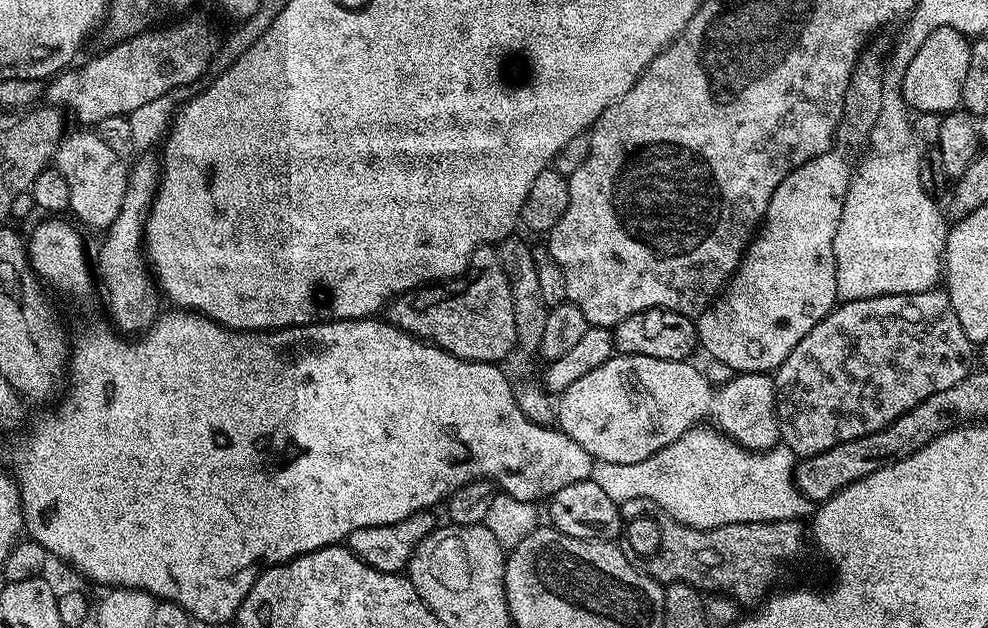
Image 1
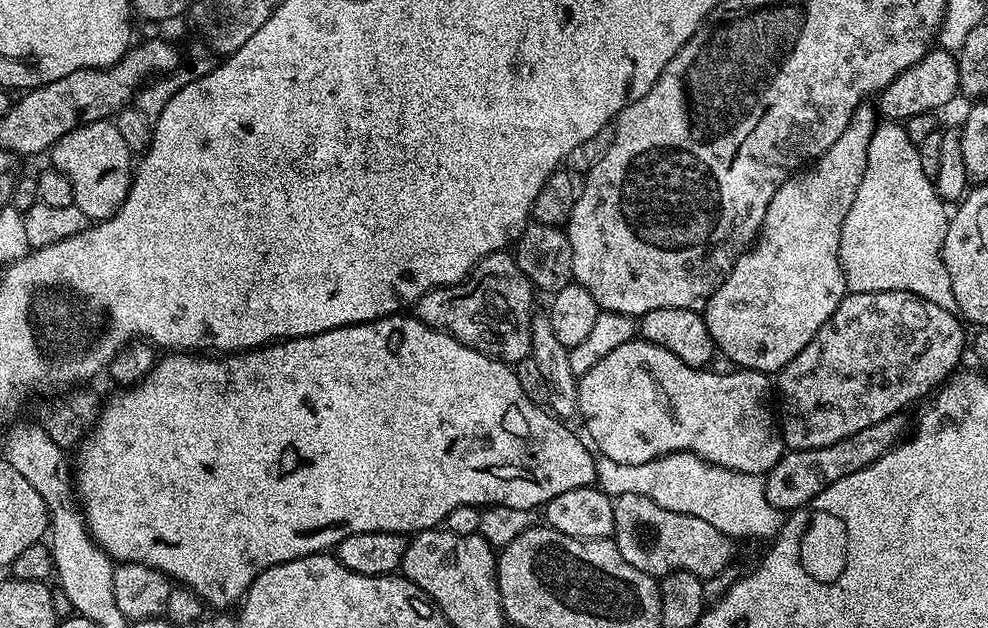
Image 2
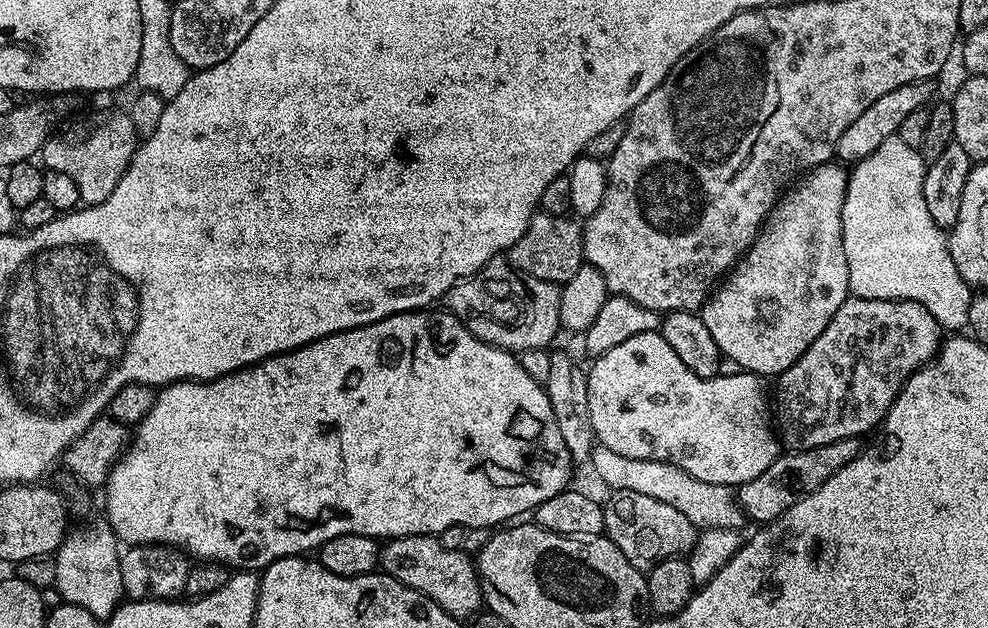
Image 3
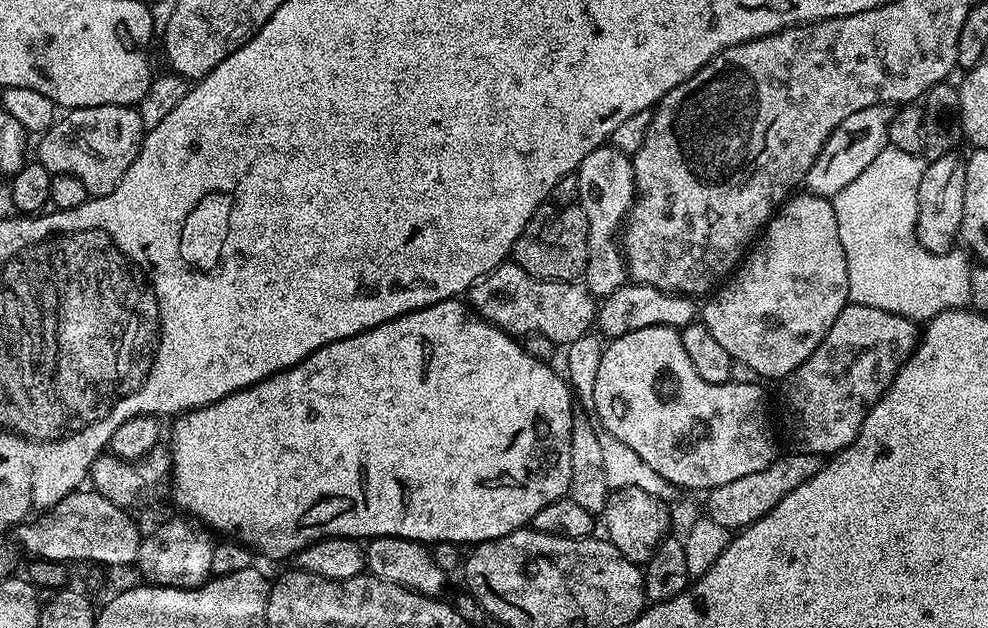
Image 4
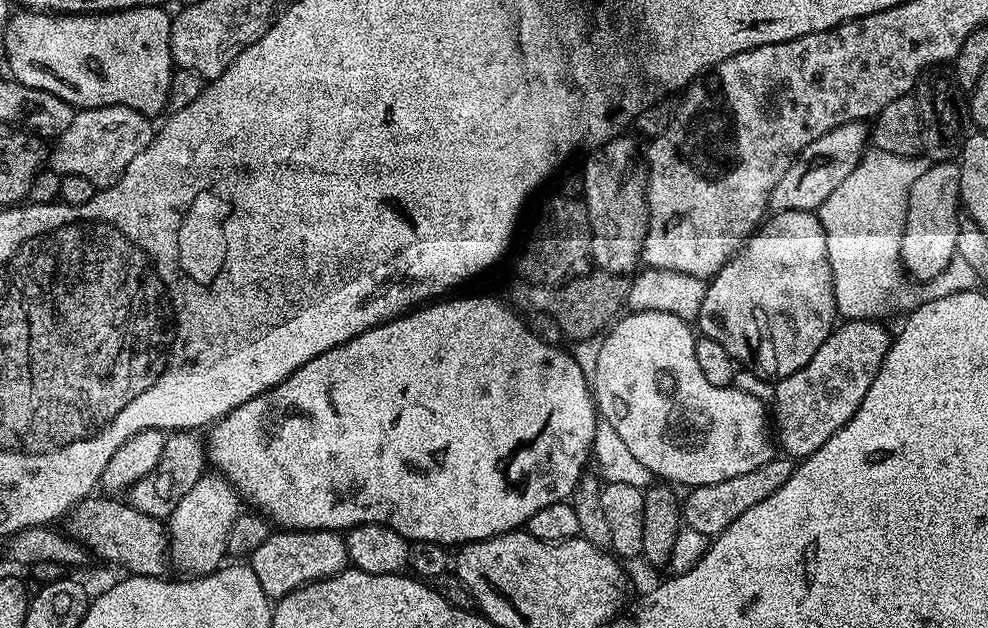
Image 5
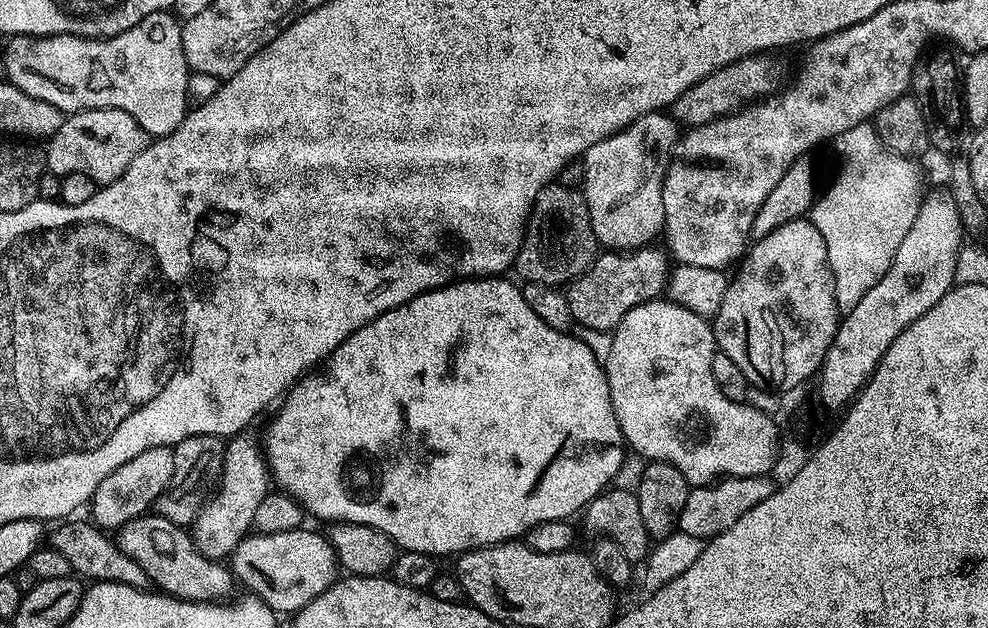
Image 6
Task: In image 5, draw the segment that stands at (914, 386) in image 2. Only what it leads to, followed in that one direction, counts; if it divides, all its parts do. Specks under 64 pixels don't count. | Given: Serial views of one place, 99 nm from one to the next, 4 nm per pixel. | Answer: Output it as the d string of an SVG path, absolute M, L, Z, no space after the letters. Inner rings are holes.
M879 319L871 320L844 320L839 326L833 327L832 333L818 346L818 354L802 366L794 374L786 378L776 380L776 393L770 400L770 412L774 417L774 432L778 437L778 444L785 448L787 455L792 458L803 458L814 454L822 442L829 440L838 430L846 426L854 418L858 406L862 406L862 398L866 398L866 390L874 382L878 370L888 353L890 335L886 329L880 325Z

